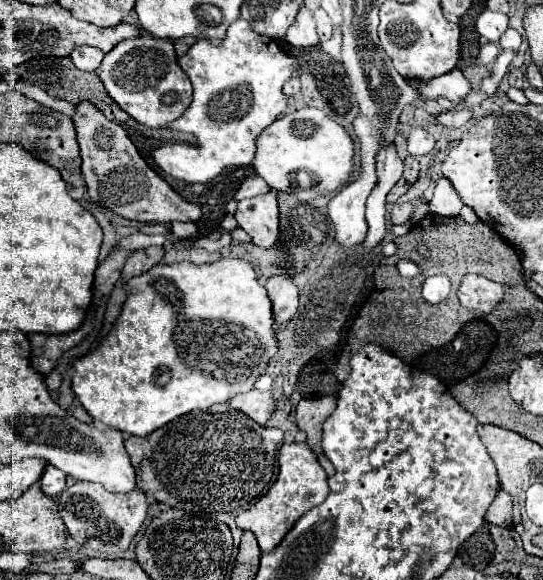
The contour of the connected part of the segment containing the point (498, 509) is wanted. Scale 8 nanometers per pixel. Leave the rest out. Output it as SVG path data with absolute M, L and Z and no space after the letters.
M499 491L497 497L493 499L487 515L485 515L485 521L493 523L493 525L501 525L501 527L509 527L513 521L511 521L511 497L505 493L505 491Z

